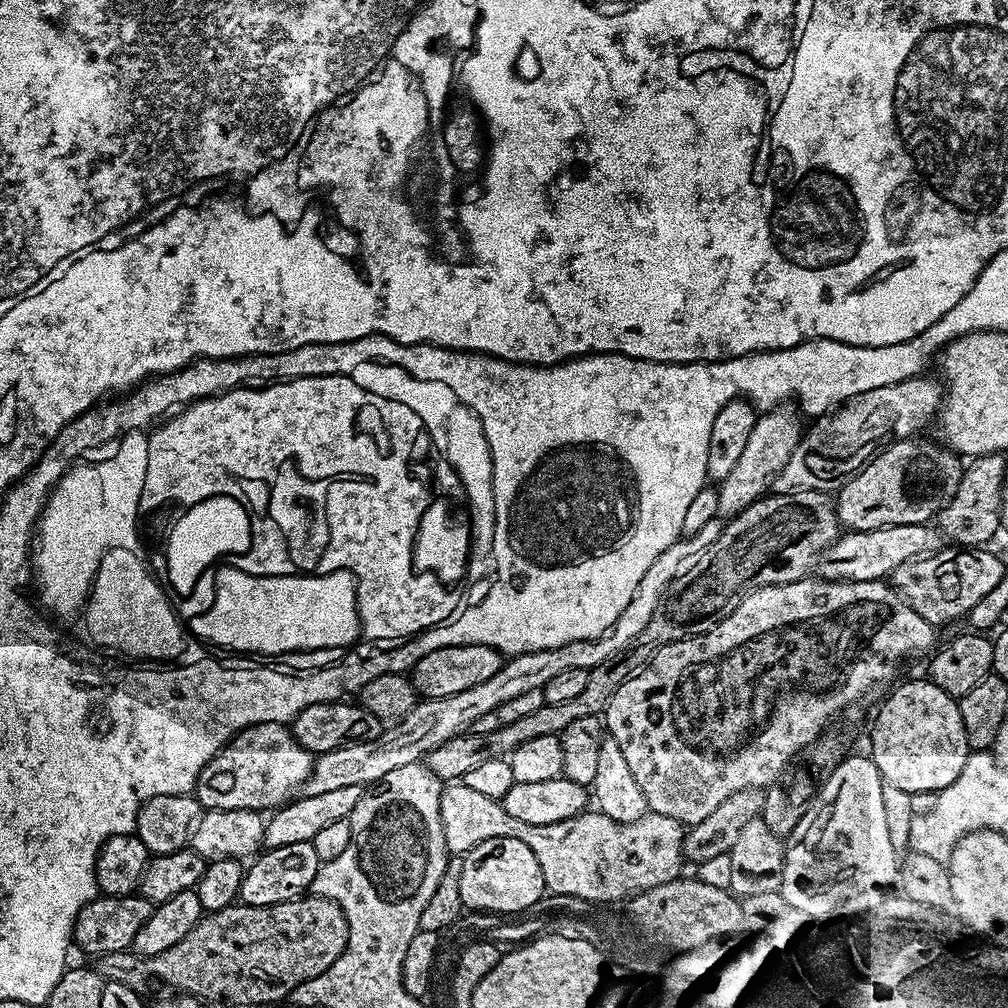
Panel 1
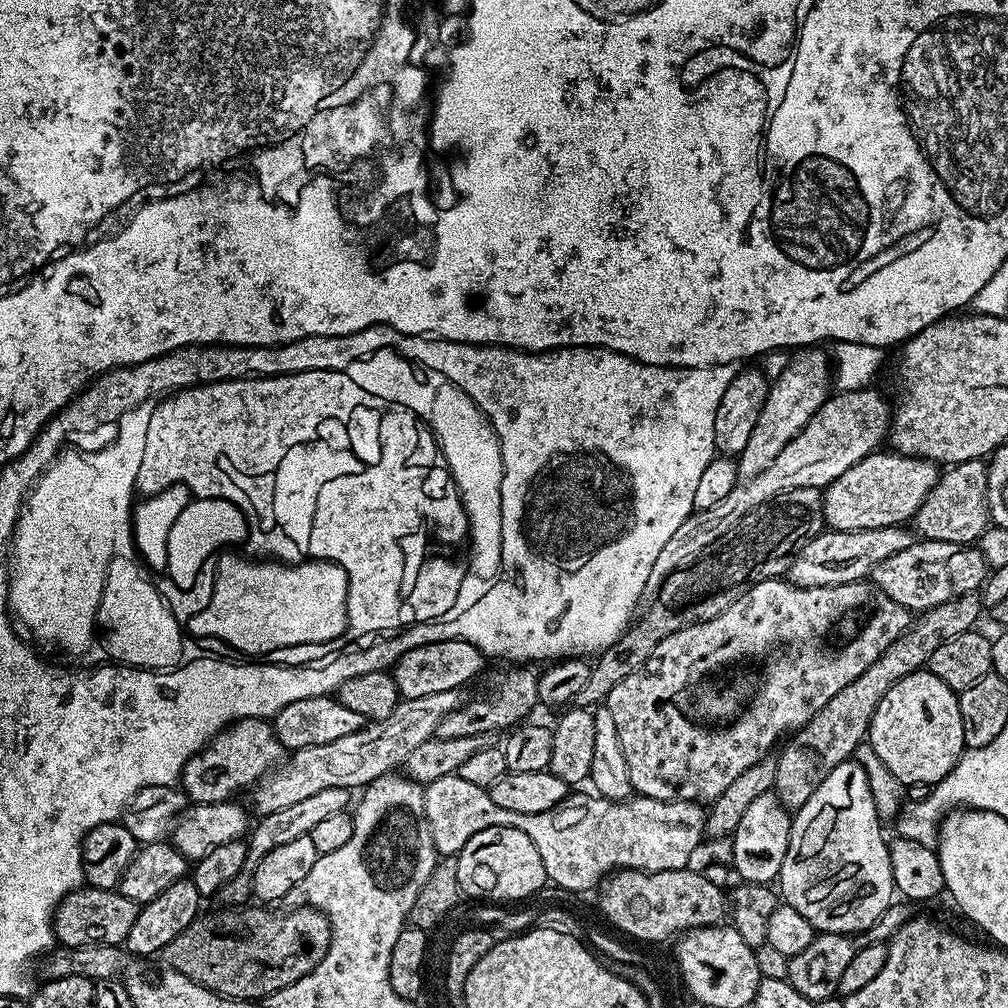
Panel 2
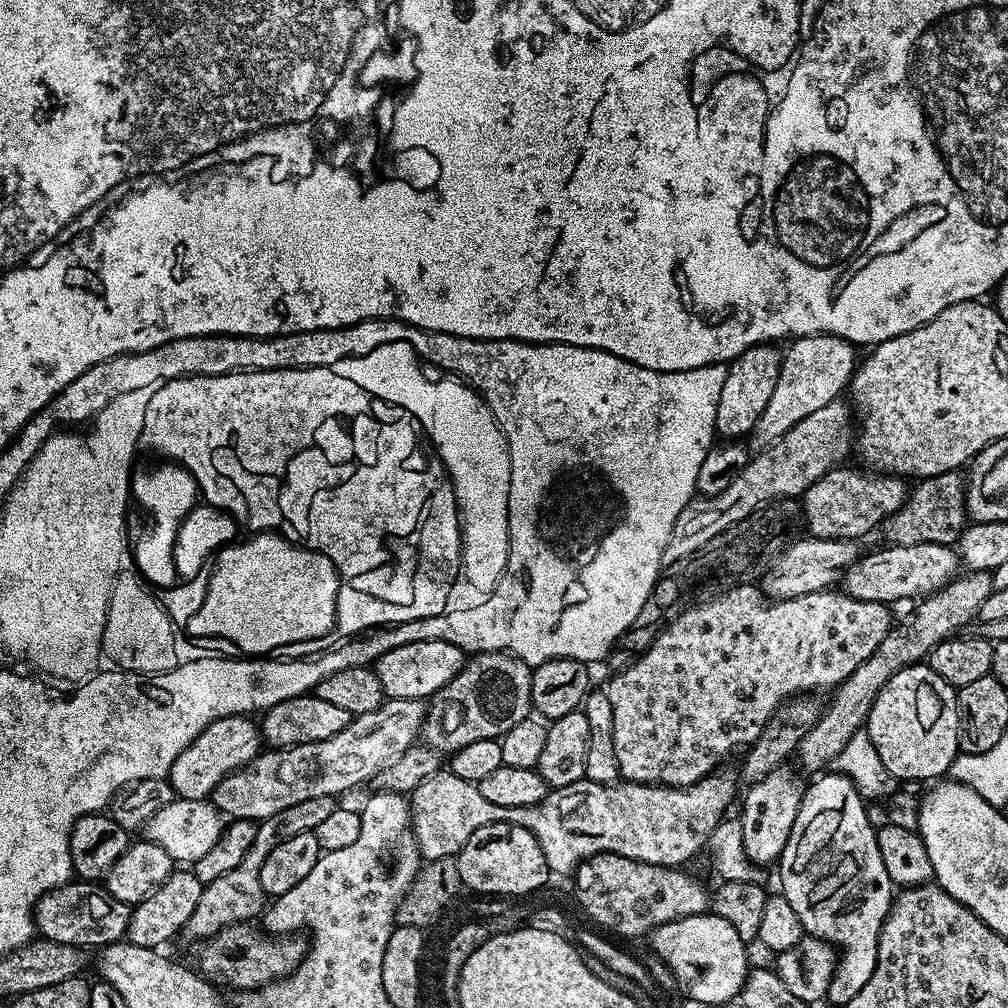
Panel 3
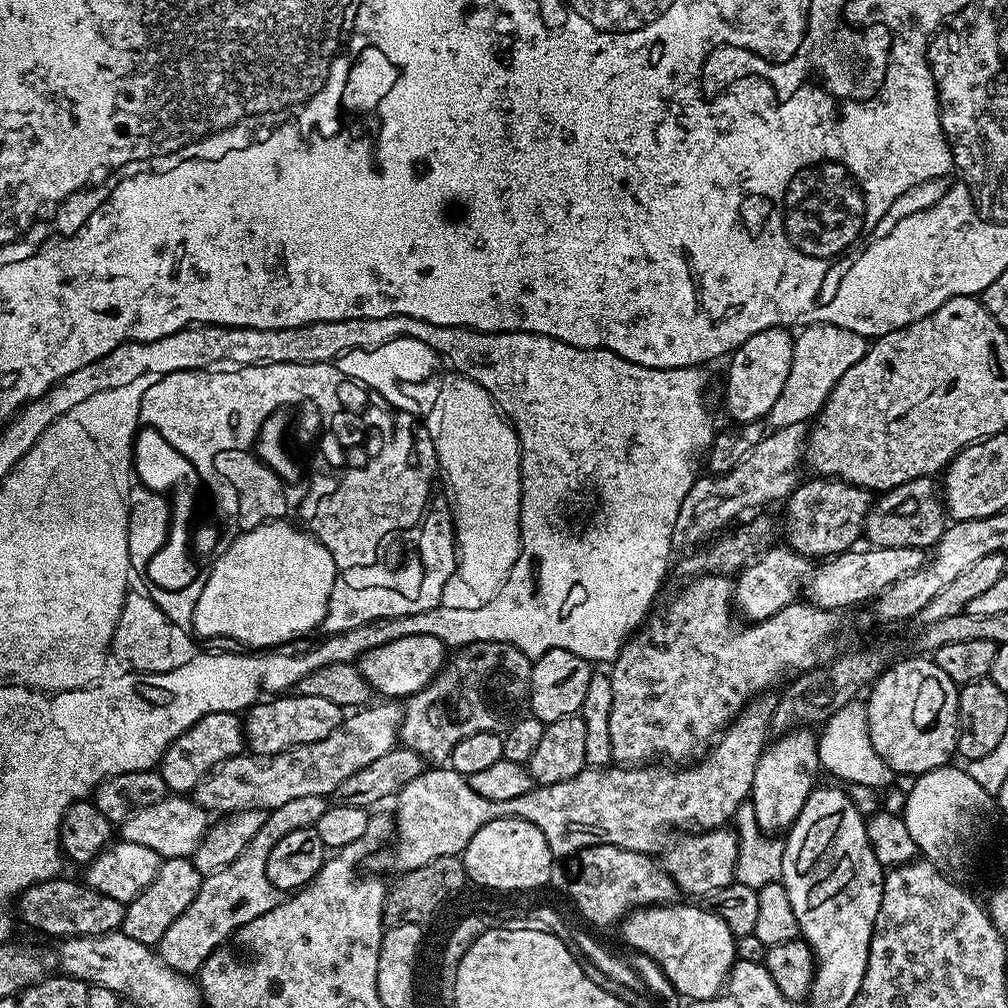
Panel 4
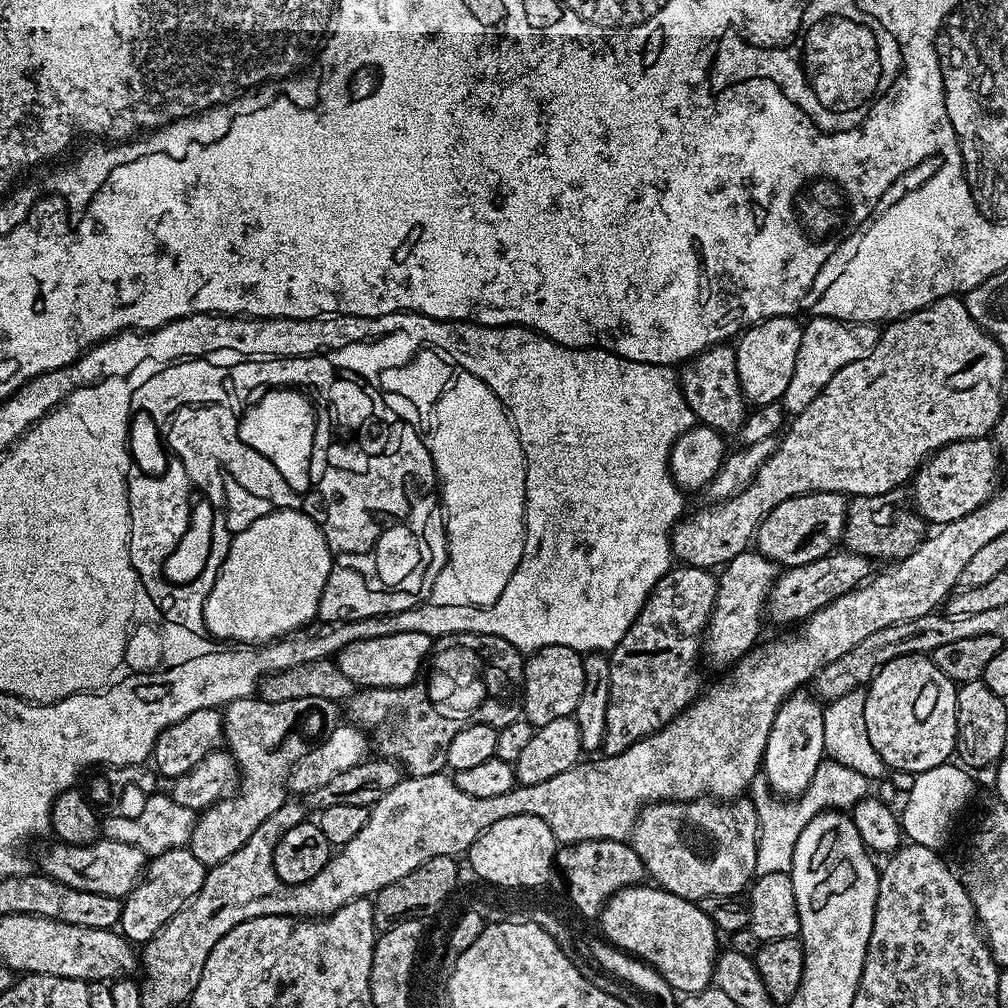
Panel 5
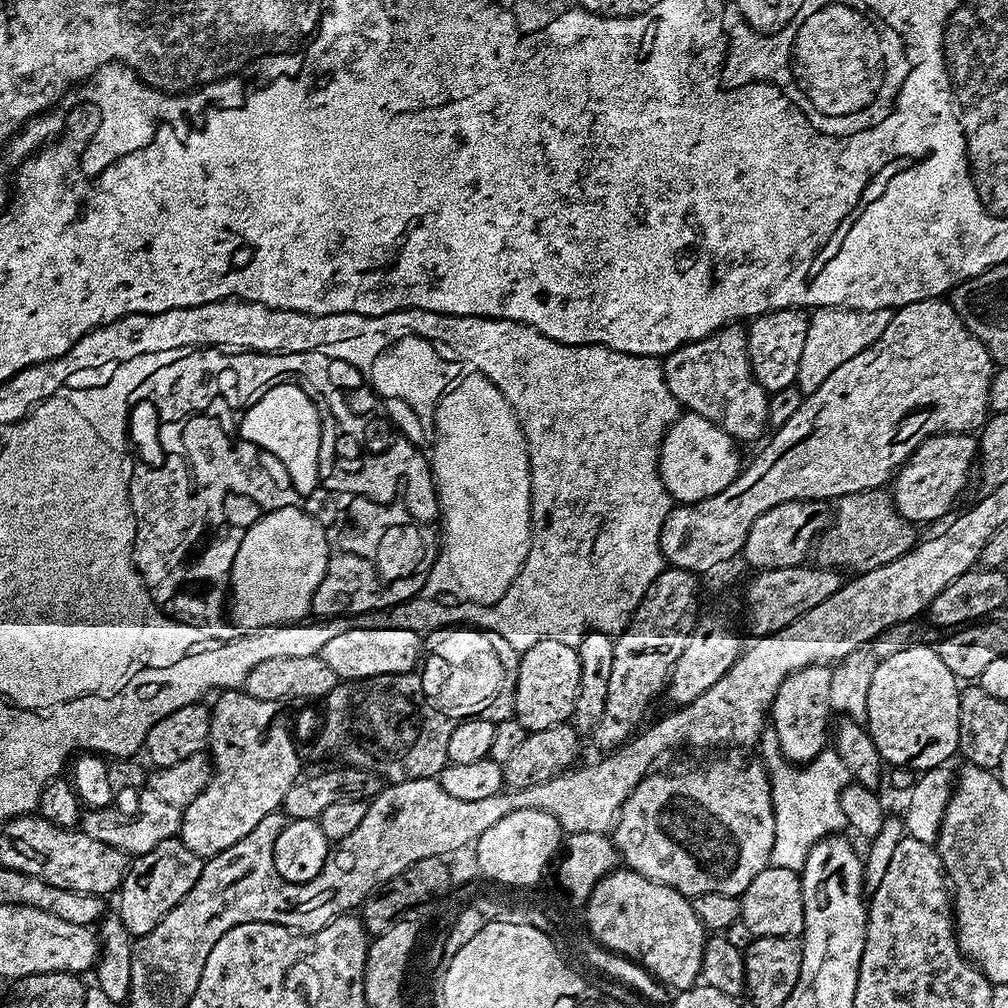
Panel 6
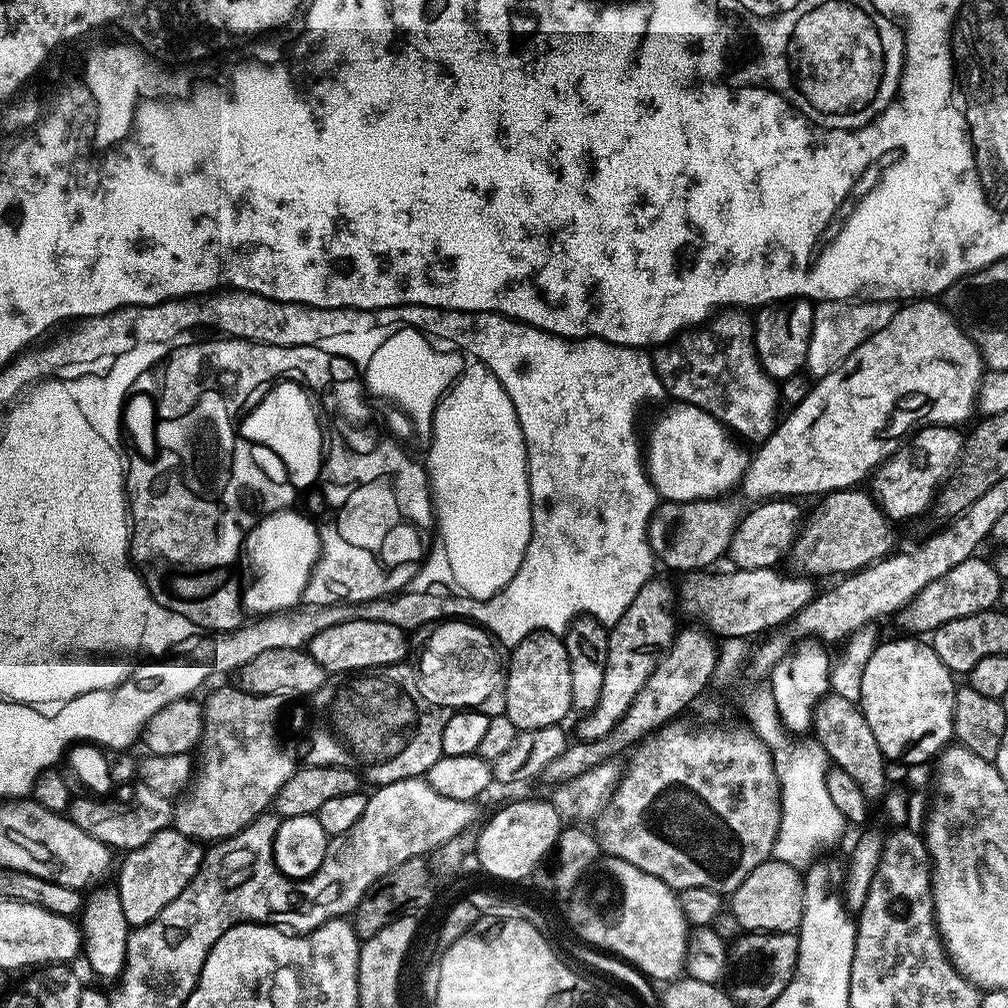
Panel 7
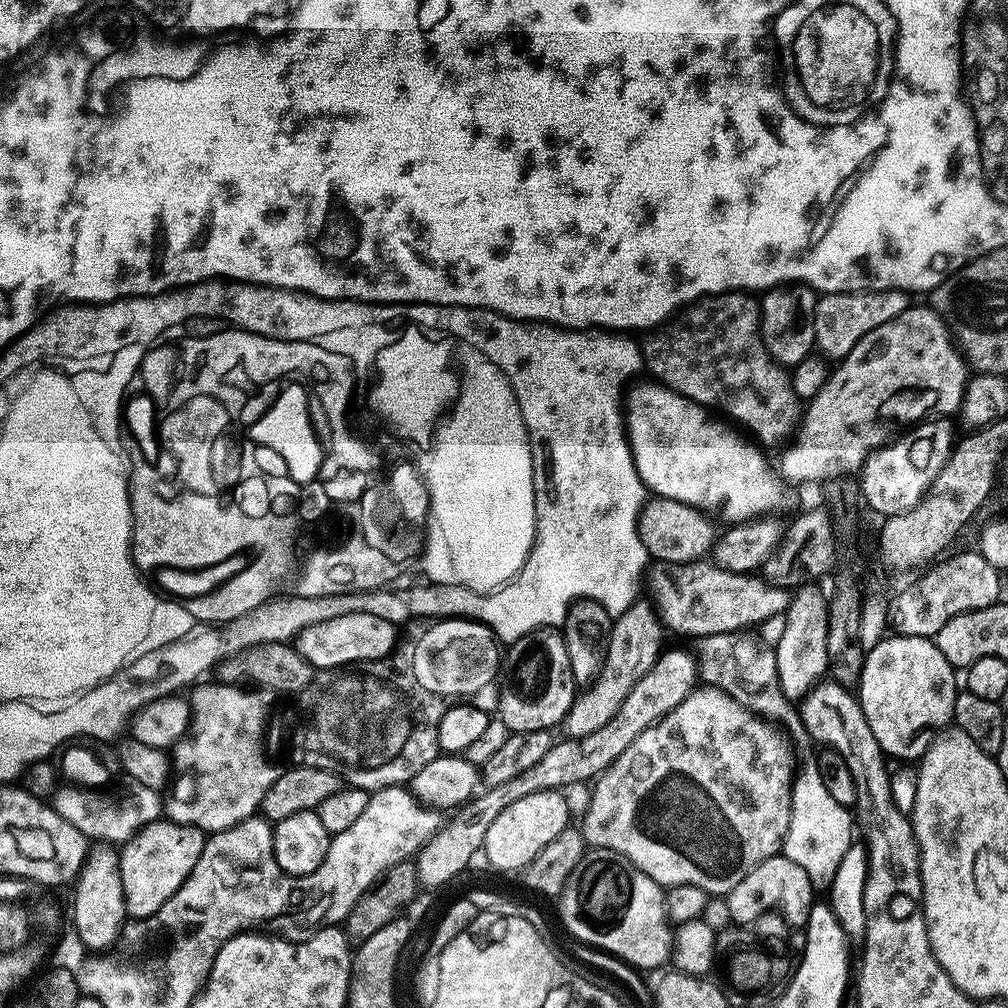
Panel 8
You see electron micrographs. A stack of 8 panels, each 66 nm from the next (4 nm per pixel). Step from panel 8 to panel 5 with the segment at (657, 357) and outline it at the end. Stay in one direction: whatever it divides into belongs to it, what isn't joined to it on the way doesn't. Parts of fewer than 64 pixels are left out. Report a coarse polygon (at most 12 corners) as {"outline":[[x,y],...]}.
{"outline":[[731,343],[679,369],[692,415],[721,434],[743,424],[746,401]]}

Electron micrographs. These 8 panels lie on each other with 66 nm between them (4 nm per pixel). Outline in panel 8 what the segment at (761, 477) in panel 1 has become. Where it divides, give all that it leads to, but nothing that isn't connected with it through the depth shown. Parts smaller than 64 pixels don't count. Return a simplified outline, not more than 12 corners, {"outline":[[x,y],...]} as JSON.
{"outline":[[829,292],[816,302],[815,347],[843,358],[898,318],[909,293]]}

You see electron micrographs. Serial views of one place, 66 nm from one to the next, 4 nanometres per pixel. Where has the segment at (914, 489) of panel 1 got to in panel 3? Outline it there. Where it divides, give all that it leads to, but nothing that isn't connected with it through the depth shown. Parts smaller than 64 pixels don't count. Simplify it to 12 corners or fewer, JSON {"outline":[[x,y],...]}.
{"outline":[[831,468],[804,491],[809,537],[854,540],[908,498],[901,477]]}

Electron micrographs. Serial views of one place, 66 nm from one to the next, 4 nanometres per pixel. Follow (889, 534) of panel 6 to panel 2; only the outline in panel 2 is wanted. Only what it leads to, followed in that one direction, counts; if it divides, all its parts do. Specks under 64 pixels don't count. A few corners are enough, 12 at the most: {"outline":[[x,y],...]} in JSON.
{"outline":[[988,464],[949,467],[914,517],[917,537],[975,545],[990,527]]}

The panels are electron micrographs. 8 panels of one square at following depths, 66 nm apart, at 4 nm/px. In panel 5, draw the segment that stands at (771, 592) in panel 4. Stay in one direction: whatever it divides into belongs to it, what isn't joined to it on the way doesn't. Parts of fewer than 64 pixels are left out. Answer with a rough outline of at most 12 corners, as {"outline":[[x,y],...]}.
{"outline":[[755,550],[723,565],[705,661],[753,651],[777,565]]}

